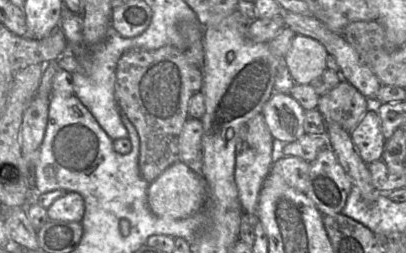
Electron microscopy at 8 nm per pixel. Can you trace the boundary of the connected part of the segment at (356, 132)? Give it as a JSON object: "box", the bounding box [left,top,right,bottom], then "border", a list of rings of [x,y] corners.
{"box":[351,104,385,164],"border":[[[371,104],[356,127],[351,131],[351,138],[365,163],[370,164],[382,159],[385,138],[375,104]]]}

